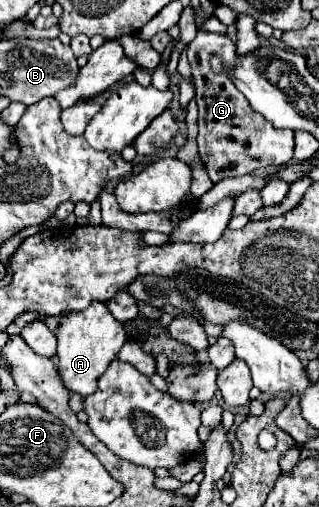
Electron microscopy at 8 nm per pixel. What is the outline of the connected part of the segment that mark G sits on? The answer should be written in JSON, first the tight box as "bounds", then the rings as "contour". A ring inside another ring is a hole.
{"bounds":[188,31,294,183],"contour":[[[198,31],[196,39],[190,43],[188,59],[192,65],[192,77],[196,83],[196,103],[198,103],[198,149],[200,159],[208,171],[212,183],[218,183],[226,177],[246,175],[256,169],[282,167],[290,163],[294,151],[294,131],[276,129],[262,115],[252,111],[244,93],[232,83],[228,73],[212,71],[210,59],[218,55],[222,63],[234,63],[236,45],[228,35]]]}

